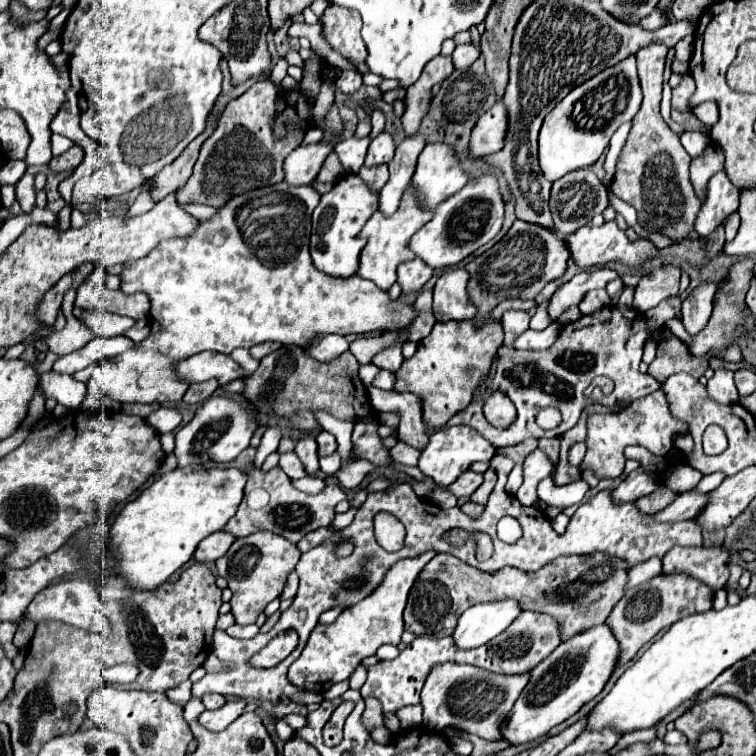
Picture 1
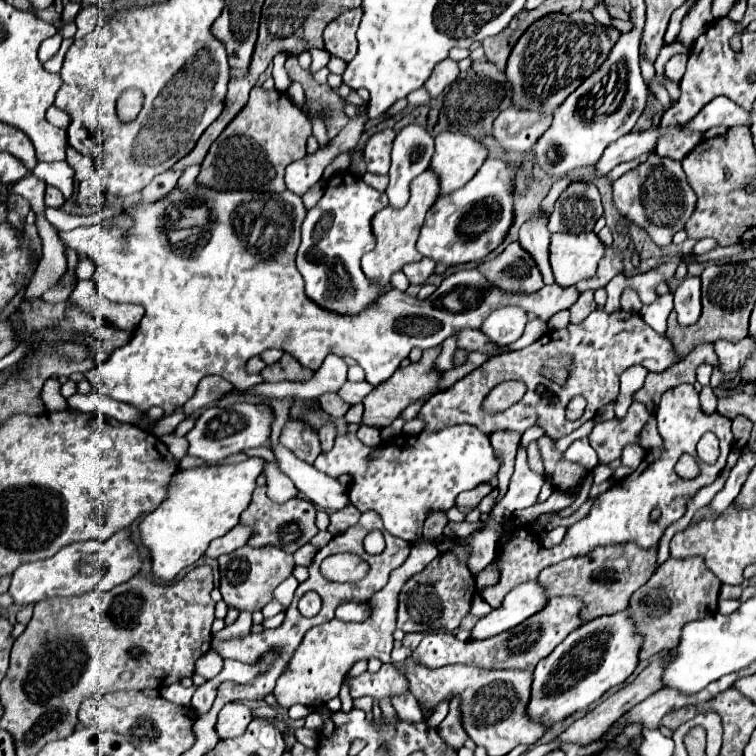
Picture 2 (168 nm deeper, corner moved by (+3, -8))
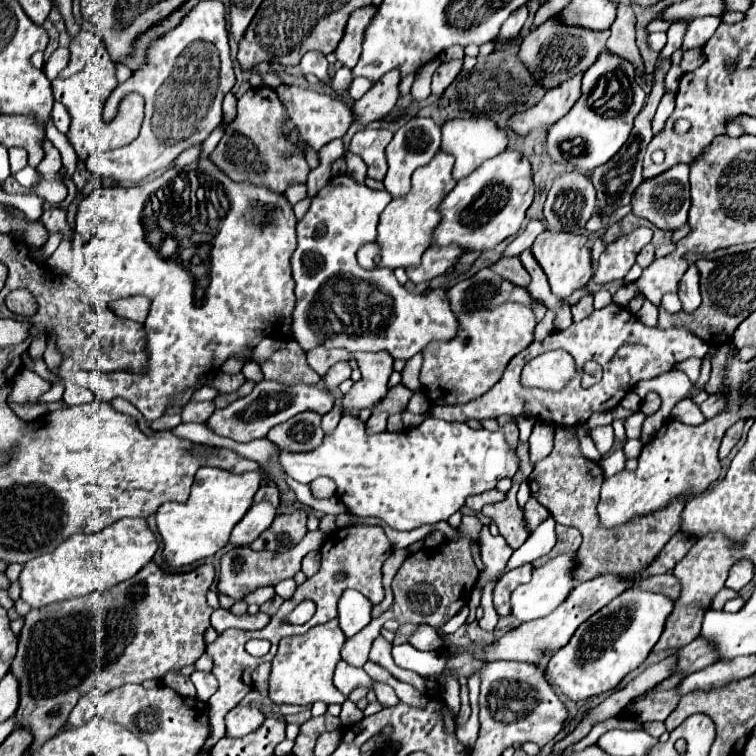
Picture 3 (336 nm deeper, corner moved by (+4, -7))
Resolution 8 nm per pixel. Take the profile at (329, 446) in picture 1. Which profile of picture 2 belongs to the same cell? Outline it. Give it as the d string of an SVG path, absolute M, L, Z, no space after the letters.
M327 424L319 430L319 440L321 440L321 450L327 452L329 448L333 448L333 440L335 440L335 426Z

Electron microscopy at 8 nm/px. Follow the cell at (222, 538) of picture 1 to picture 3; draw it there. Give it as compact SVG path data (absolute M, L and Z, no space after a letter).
M260 501L250 507L248 515L234 527L230 545L240 547L240 545L250 545L254 539L260 537L262 531L266 531L276 517L276 507L268 501Z

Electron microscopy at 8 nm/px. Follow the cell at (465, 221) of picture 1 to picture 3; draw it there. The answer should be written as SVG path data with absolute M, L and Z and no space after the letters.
M506 149L500 155L484 161L474 173L460 179L456 187L440 203L440 227L434 235L434 245L460 245L470 251L494 249L500 241L520 231L526 209L534 201L534 183L530 161L518 149Z

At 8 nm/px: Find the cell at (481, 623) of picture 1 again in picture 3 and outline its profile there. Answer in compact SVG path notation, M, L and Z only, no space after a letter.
M566 553L566 555L558 555L554 559L550 559L546 565L542 567L534 567L532 569L532 579L526 585L520 585L514 593L512 593L512 615L520 621L534 621L540 619L544 615L550 615L574 589L576 581L574 581L574 569L578 567L578 559L576 553Z

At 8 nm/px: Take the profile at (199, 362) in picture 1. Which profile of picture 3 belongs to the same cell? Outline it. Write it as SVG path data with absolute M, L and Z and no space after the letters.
M340 361L340 363L336 363L336 365L332 365L332 367L328 369L328 373L326 373L326 377L324 377L324 383L326 383L328 389L336 389L342 381L350 379L350 373L352 373L350 365L348 365L346 361Z

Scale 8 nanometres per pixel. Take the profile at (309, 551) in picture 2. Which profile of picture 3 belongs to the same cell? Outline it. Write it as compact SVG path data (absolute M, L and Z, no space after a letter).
M312 551L312 553L308 553L308 555L304 557L304 561L302 561L302 571L304 571L306 577L312 577L312 575L318 573L318 569L320 569L320 553L318 553L318 551Z

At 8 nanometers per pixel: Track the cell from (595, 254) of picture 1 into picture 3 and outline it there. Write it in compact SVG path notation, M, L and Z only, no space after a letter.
M544 231L536 237L532 245L532 255L542 267L542 271L548 277L550 289L554 295L568 299L576 289L584 287L588 279L592 277L592 261L590 261L590 249L586 247L588 237L586 235L572 235L572 233L554 233Z

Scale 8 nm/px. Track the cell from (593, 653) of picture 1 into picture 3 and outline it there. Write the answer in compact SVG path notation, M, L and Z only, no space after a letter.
M628 589L608 607L602 607L586 623L576 629L566 647L558 649L548 663L546 677L556 683L562 693L574 701L600 695L614 689L626 673L636 669L658 643L664 623L674 609L674 601L668 595L652 593L644 589Z

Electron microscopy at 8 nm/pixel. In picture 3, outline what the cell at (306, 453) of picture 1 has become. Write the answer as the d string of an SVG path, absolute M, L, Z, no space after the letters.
M312 411L300 413L290 421L272 427L266 439L270 439L274 445L278 445L284 451L306 453L316 449L322 443L324 431L320 427L320 421L322 417Z

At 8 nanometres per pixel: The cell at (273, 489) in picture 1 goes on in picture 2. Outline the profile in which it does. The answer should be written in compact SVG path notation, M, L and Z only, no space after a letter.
M257 486L253 492L251 504L245 508L245 512L239 518L239 524L253 528L253 536L249 538L247 546L261 548L261 546L273 544L273 546L293 554L297 548L307 544L319 532L319 528L315 526L317 508L311 500L305 500L305 498L293 498L285 504L277 504L277 502L269 500L265 492L267 492L267 486Z

